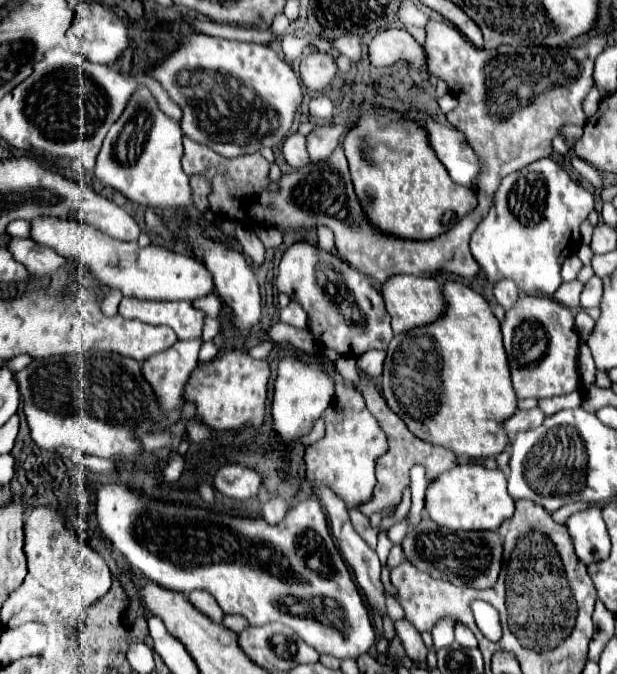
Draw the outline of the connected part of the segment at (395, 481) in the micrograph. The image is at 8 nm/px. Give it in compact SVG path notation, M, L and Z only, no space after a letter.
M348 356L340 358L340 360L336 362L336 370L342 374L344 380L352 382L352 384L356 386L356 390L364 396L364 402L366 402L368 410L378 418L378 422L380 422L380 426L384 428L384 432L388 434L388 442L390 442L390 450L388 450L384 456L380 456L378 462L376 462L376 478L378 478L378 482L376 482L376 486L374 486L372 500L360 506L360 512L362 512L362 514L372 516L374 512L378 512L378 510L382 510L382 508L400 504L402 492L404 492L404 488L410 484L410 468L412 468L412 466L416 466L416 464L424 466L424 468L426 468L426 478L428 478L428 482L434 482L434 478L438 478L442 472L450 470L452 466L458 466L458 456L456 456L456 452L452 452L452 450L448 450L448 448L444 448L444 446L434 446L434 444L430 444L430 442L424 442L424 440L416 438L416 434L412 434L412 432L408 430L408 426L404 424L404 420L388 408L388 404L384 402L382 394L376 390L374 380L372 380L372 378L364 378L364 376L358 372L358 368L356 368L356 358L348 358Z

